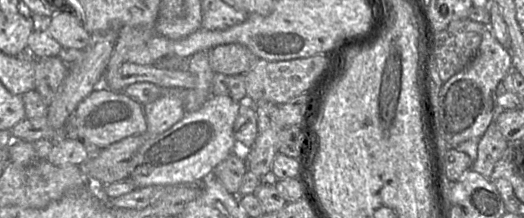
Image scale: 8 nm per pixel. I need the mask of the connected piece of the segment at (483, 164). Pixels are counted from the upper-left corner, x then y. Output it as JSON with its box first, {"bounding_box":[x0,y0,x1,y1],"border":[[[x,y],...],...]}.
{"bounding_box":[472,121,508,178],"border":[[[493,121],[479,139],[477,159],[472,164],[472,170],[485,178],[490,178],[507,146],[508,141],[500,132],[497,123]]]}

